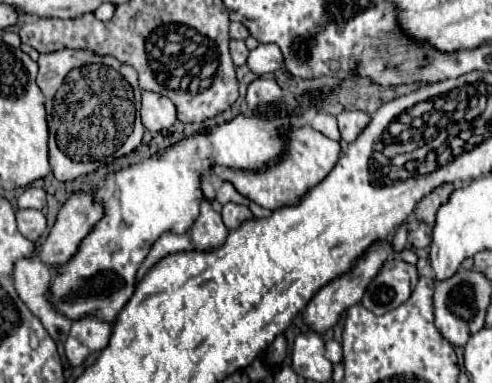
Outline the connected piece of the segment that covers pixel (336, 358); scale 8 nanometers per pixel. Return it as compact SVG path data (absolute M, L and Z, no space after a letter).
M327 340L327 342L325 342L325 356L327 356L333 364L341 362L341 360L343 360L343 348L341 348L341 344L335 342L335 340Z

